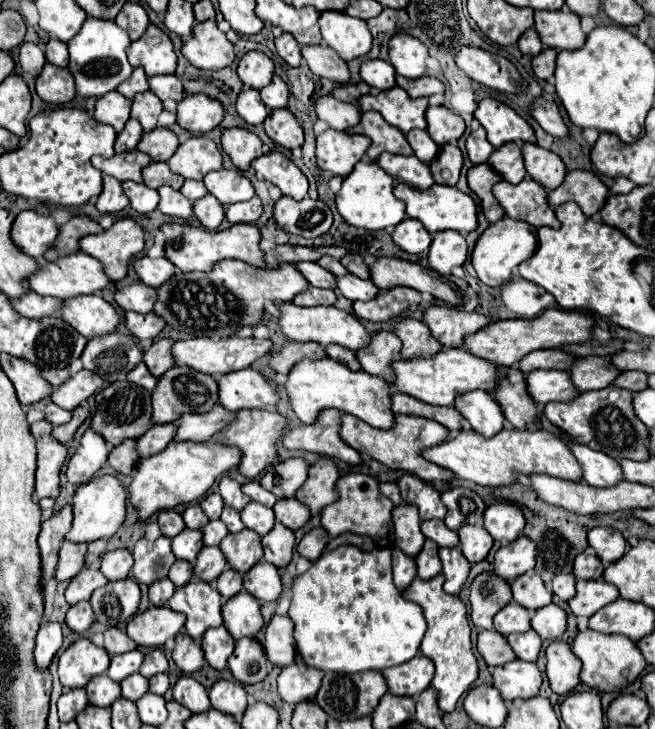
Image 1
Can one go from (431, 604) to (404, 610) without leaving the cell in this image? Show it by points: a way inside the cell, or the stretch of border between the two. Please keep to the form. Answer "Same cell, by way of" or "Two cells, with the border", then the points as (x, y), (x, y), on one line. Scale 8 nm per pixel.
Two cells, with the border (401, 591), (402, 596), (406, 600), (411, 600), (413, 603), (419, 604), (422, 607), (427, 622), (427, 632), (424, 634), (419, 653)

